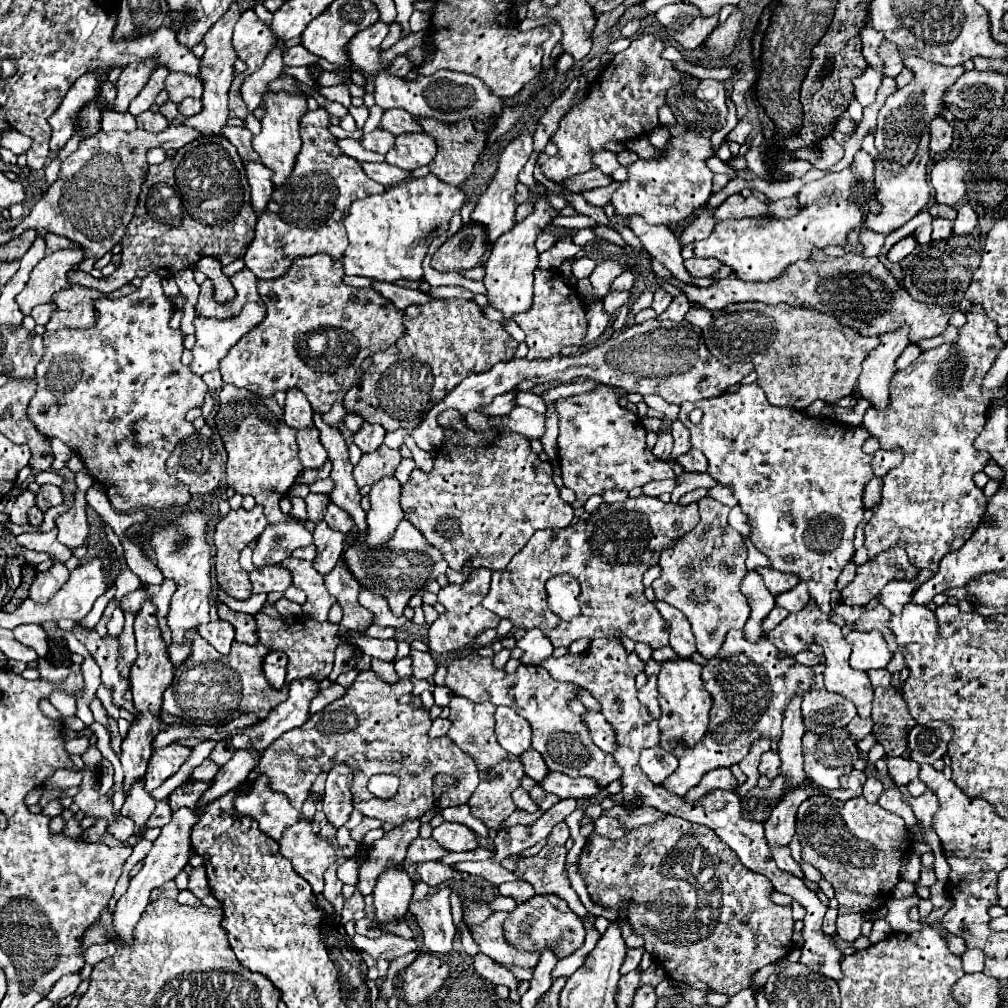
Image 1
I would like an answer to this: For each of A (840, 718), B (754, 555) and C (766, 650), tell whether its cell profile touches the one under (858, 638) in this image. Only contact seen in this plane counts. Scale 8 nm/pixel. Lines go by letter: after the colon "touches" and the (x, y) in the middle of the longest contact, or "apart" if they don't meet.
A: apart
B: apart
C: apart

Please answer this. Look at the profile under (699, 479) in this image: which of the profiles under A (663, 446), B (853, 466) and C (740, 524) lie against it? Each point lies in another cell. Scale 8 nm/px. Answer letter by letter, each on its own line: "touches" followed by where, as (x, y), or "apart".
A: apart
B: touches (713, 477)
C: apart

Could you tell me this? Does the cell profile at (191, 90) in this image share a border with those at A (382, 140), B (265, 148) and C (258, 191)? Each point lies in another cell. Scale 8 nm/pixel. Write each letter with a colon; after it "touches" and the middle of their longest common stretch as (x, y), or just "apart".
A: apart
B: apart
C: apart

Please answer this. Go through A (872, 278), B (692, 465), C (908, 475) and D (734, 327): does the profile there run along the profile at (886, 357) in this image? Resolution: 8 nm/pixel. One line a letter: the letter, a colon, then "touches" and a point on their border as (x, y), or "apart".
A: touches (898, 328)
B: apart
C: touches (889, 395)
D: touches (863, 360)

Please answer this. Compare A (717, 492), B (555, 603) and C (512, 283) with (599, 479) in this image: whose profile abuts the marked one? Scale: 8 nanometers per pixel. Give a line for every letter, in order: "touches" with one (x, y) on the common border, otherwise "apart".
A: apart
B: apart
C: apart

